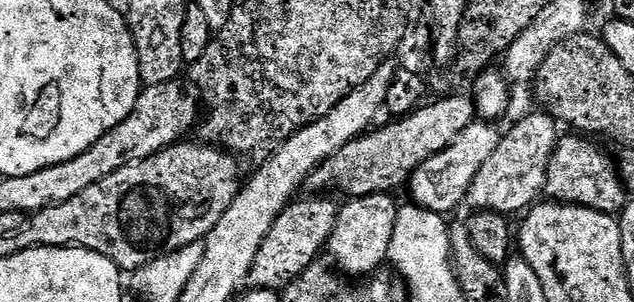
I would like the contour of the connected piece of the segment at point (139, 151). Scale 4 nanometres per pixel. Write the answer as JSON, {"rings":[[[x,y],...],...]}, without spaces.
{"rings":[[[175,81],[173,83],[161,83],[155,87],[143,86],[132,113],[128,113],[128,117],[124,117],[124,121],[120,121],[120,125],[116,125],[110,131],[105,131],[84,153],[80,153],[63,163],[40,169],[38,171],[38,211],[60,201],[66,201],[68,197],[74,197],[76,193],[80,193],[88,185],[94,185],[96,181],[116,173],[124,165],[147,159],[157,151],[162,151],[164,148],[172,146],[173,143],[179,142],[185,136],[182,134],[194,123],[194,103],[182,92],[180,84],[181,82]]]}

